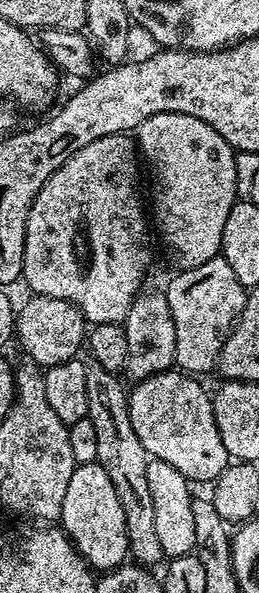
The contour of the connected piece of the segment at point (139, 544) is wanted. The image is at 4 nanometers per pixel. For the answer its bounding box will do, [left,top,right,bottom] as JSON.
[84,363,165,567]

